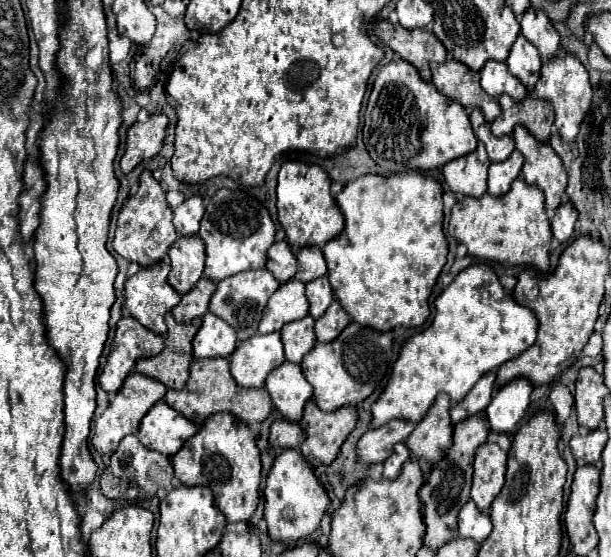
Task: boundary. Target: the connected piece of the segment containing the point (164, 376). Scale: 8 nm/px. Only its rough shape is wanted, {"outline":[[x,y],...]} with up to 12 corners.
{"outline":[[171,313],[165,349],[139,359],[141,375],[183,389],[201,319],[177,323]]}

